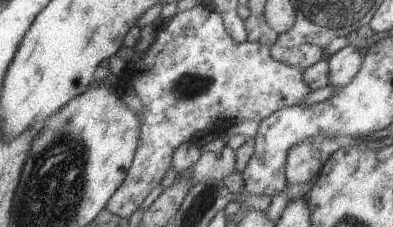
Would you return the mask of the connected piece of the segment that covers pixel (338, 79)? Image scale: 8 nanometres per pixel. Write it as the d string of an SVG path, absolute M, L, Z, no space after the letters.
M357 43L347 45L328 59L328 64L330 64L328 85L336 90L334 94L350 84L362 68L363 58L360 56Z

